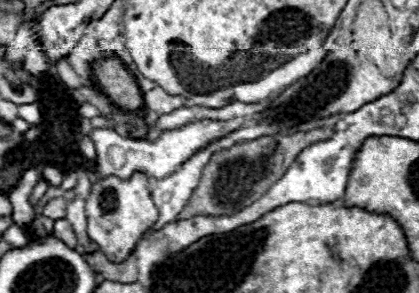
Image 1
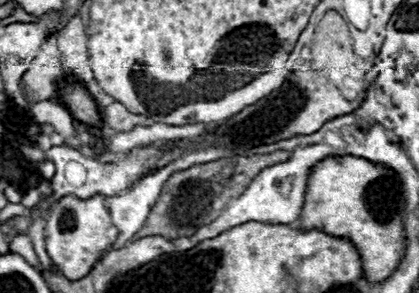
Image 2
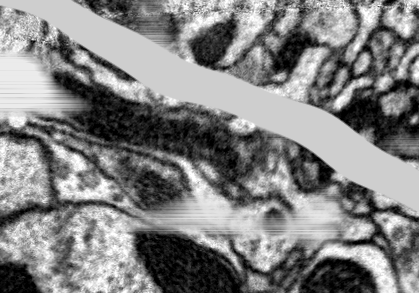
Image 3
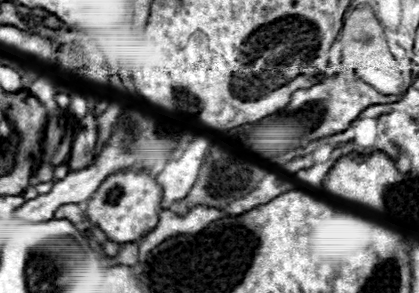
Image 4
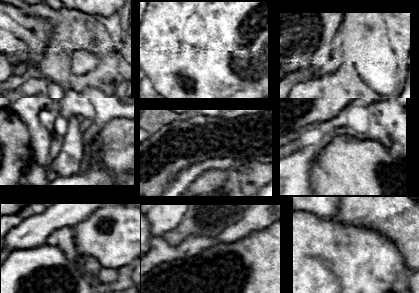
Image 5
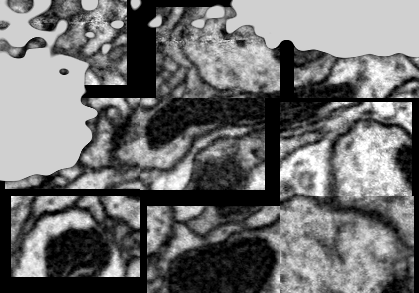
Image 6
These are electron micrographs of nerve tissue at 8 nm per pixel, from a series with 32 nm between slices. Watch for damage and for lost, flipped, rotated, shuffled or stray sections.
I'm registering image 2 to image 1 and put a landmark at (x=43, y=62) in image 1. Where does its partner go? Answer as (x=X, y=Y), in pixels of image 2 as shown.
(x=3, y=79)

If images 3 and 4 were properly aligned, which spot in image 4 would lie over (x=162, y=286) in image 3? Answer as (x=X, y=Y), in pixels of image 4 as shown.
(x=235, y=286)

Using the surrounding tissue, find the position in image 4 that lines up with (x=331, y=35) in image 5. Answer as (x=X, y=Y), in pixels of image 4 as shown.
(x=332, y=44)

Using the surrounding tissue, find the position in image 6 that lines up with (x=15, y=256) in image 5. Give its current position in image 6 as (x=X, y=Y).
(x=45, y=220)

